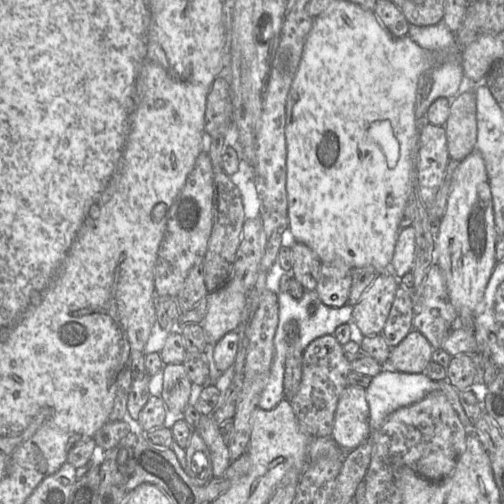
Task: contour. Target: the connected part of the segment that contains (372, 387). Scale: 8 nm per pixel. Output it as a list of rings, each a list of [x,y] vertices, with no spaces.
[[[384,367],[380,373],[372,377],[370,385],[366,388],[366,400],[370,411],[369,426],[371,433],[373,430],[379,429],[392,412],[401,407],[414,404],[432,392],[443,393],[457,412],[462,424],[468,429],[468,432],[473,432],[474,424],[467,417],[460,402],[459,391],[448,380],[434,381],[424,373],[399,372],[390,367]]]

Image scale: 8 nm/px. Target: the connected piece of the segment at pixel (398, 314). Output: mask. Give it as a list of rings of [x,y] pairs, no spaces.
[[[398,287],[388,319],[381,334],[387,344],[397,346],[413,329],[413,304],[411,292]]]

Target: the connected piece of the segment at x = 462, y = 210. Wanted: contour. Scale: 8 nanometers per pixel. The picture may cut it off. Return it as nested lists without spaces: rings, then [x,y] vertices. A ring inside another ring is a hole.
[[[475,149],[458,164],[454,172],[446,213],[440,224],[433,249],[433,263],[439,266],[445,279],[450,300],[458,312],[474,312],[477,305],[482,301],[487,284],[497,264],[497,240],[493,201],[485,162],[481,153]]]

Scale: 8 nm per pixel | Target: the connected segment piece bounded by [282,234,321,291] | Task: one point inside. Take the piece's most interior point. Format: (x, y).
(306, 264)

